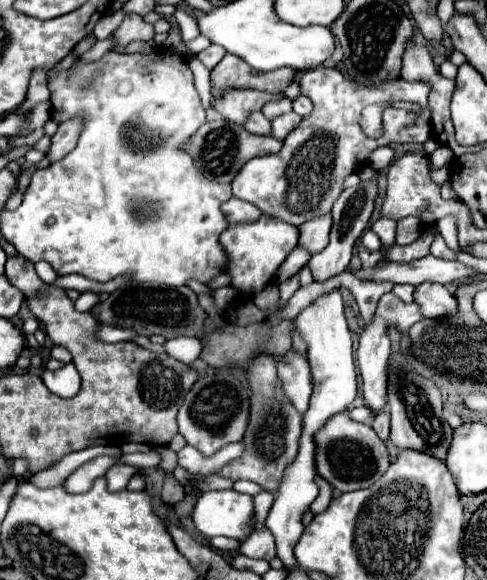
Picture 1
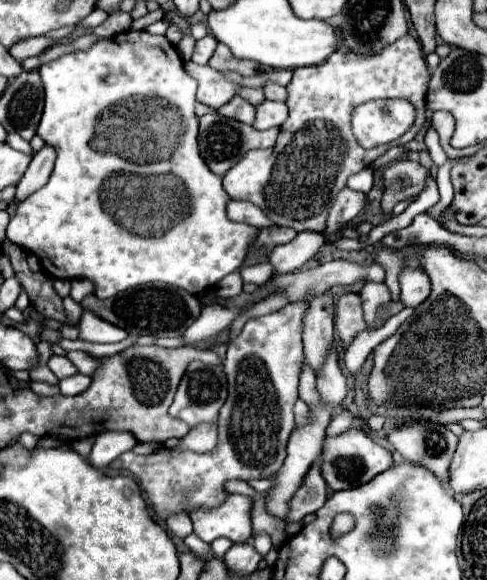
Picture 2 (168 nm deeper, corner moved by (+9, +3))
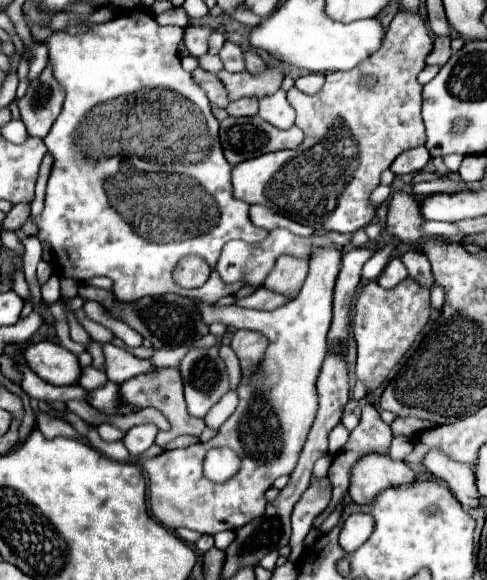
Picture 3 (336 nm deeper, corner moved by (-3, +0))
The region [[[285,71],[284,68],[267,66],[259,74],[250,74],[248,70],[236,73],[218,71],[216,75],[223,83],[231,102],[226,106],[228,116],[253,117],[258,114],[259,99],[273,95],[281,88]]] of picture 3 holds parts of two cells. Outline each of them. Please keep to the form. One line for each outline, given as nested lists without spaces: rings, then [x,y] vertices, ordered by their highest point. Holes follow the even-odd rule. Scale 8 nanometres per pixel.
[[[265,66],[265,70],[259,74],[250,74],[248,70],[236,73],[220,70],[216,75],[223,83],[231,102],[242,97],[252,96],[261,99],[267,95],[273,95],[281,88],[282,80],[286,76],[285,71],[284,68]]]
[[[242,97],[226,106],[226,112],[228,116],[234,117],[253,117],[258,114],[259,110],[259,99],[257,97]]]

